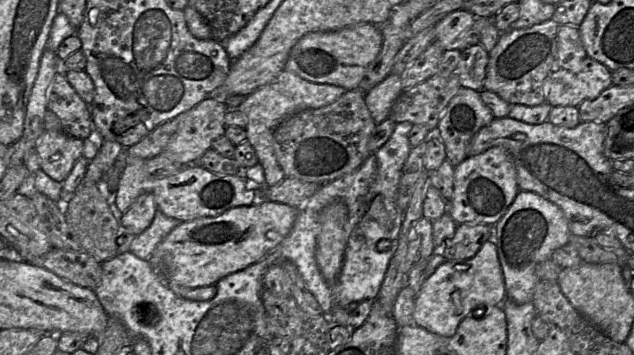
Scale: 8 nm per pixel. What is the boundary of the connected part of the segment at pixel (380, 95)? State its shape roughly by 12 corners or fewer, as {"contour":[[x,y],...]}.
{"contour":[[390,73],[365,94],[376,124],[389,118],[403,91]]}

